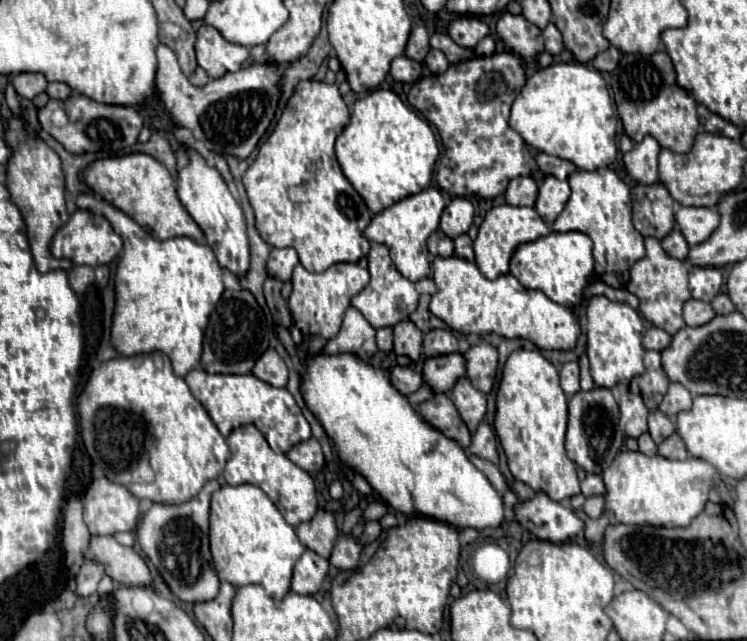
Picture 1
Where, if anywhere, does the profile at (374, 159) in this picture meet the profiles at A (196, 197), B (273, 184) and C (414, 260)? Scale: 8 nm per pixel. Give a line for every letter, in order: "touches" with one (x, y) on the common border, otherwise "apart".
A: apart
B: touches (342, 170)
C: touches (401, 199)

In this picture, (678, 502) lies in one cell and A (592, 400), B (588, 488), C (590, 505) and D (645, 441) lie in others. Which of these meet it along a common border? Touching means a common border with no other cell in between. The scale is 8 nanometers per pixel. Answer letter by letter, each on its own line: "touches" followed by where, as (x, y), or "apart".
A: touches (612, 461)
B: touches (604, 483)
C: touches (603, 504)
D: touches (646, 454)

